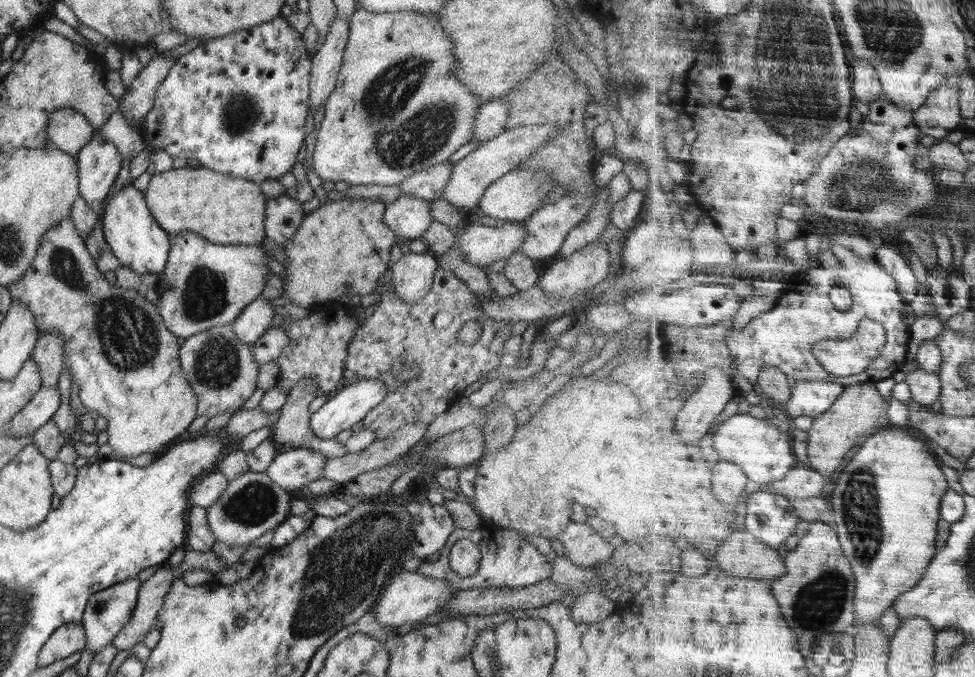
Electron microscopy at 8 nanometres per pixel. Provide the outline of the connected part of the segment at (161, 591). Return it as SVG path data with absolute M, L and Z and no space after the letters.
M165 564L140 585L137 605L130 620L113 638L112 643L118 651L132 649L135 644L143 642L146 633L154 628L156 617L174 579L169 565Z

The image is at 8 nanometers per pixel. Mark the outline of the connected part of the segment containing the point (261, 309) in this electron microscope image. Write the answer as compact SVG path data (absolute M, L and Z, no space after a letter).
M259 297L248 304L230 326L234 336L244 345L252 346L271 328L273 318L274 307L264 297Z

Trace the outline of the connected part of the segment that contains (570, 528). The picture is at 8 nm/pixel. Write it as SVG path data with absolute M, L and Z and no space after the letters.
M570 521L557 536L565 548L565 556L580 567L594 567L613 555L614 546L586 523Z

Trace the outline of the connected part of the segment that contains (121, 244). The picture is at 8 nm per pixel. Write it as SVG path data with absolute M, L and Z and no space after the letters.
M130 183L116 190L107 199L102 228L109 251L124 267L132 269L140 276L146 273L161 276L171 249L171 237L152 216L143 192Z

